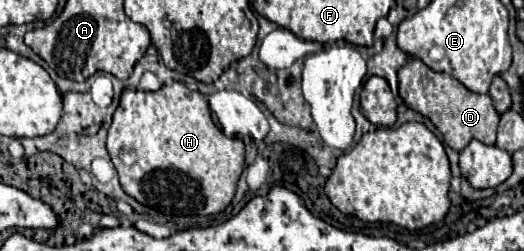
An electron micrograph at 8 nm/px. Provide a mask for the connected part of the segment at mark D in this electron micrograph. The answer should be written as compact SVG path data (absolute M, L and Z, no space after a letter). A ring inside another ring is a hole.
M410 59L400 71L398 71L399 96L404 103L428 117L436 129L442 133L444 143L450 145L456 151L462 151L470 139L478 139L484 145L496 143L496 129L500 115L496 113L490 95L480 95L474 91L468 91L460 81L456 81L448 73L432 71L426 67L420 59Z

